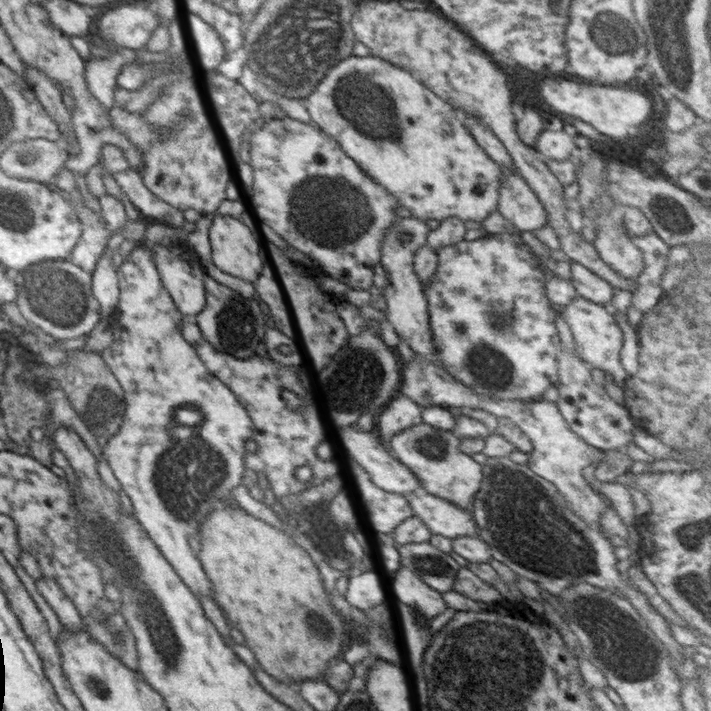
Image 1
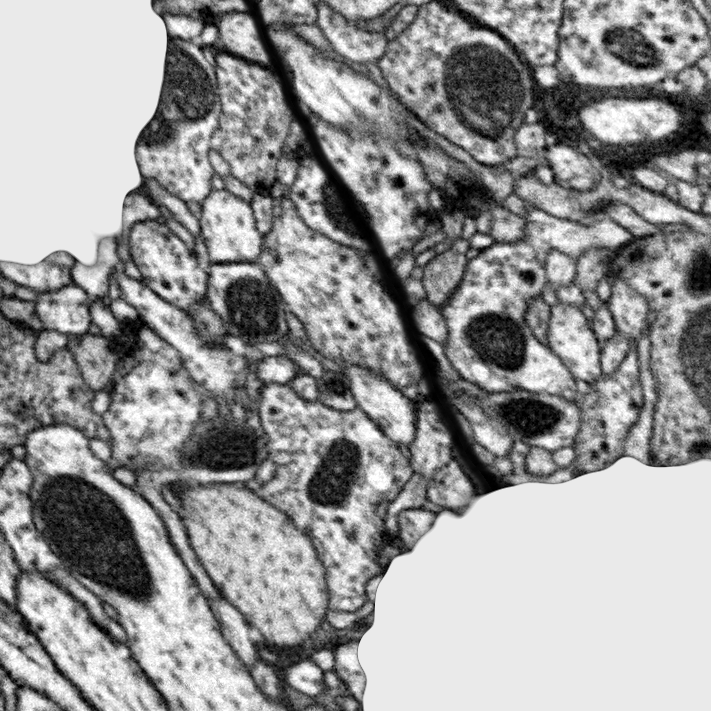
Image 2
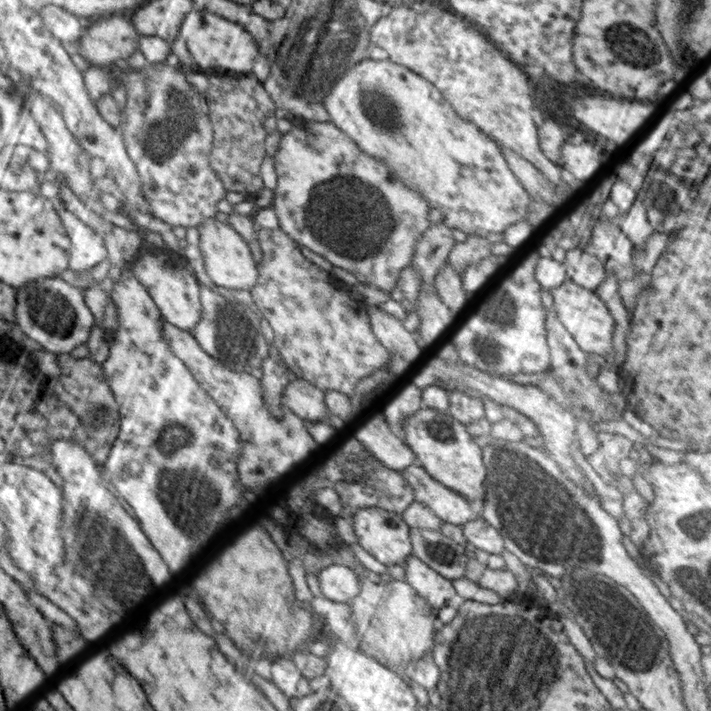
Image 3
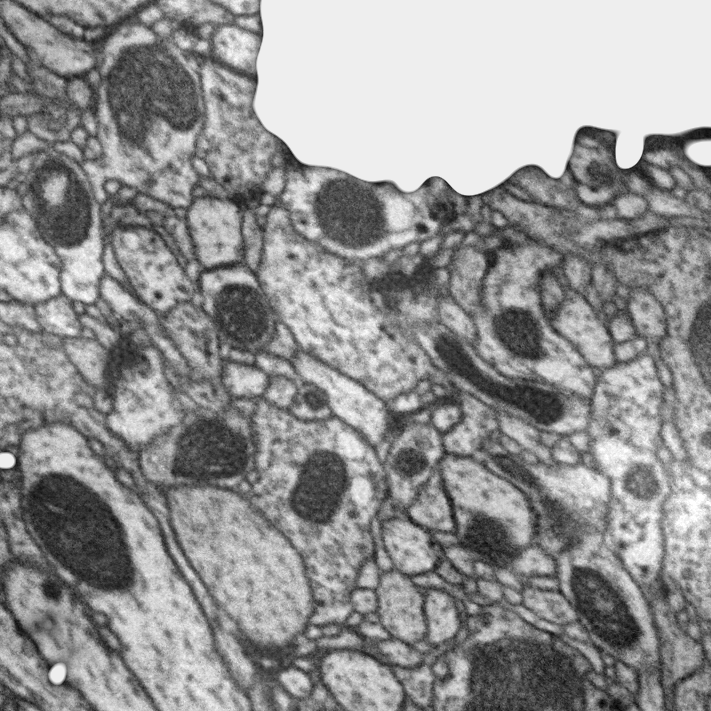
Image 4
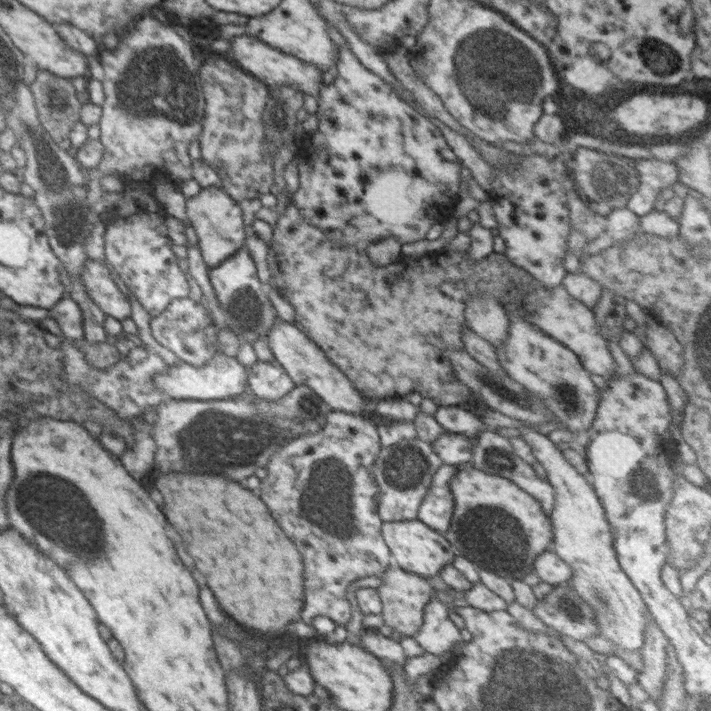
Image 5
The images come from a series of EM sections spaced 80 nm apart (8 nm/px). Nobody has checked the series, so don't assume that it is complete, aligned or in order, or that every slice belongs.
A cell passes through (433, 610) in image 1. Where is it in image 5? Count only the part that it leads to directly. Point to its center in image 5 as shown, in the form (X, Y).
(440, 632)

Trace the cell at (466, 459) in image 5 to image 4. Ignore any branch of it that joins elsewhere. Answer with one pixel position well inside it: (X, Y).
(479, 420)

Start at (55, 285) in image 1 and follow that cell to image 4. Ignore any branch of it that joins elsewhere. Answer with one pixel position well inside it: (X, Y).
(57, 317)

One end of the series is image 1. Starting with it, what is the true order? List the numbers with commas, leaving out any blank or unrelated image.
1, 3, 2, 4, 5

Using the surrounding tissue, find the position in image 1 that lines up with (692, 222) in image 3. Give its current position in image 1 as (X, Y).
(703, 238)

